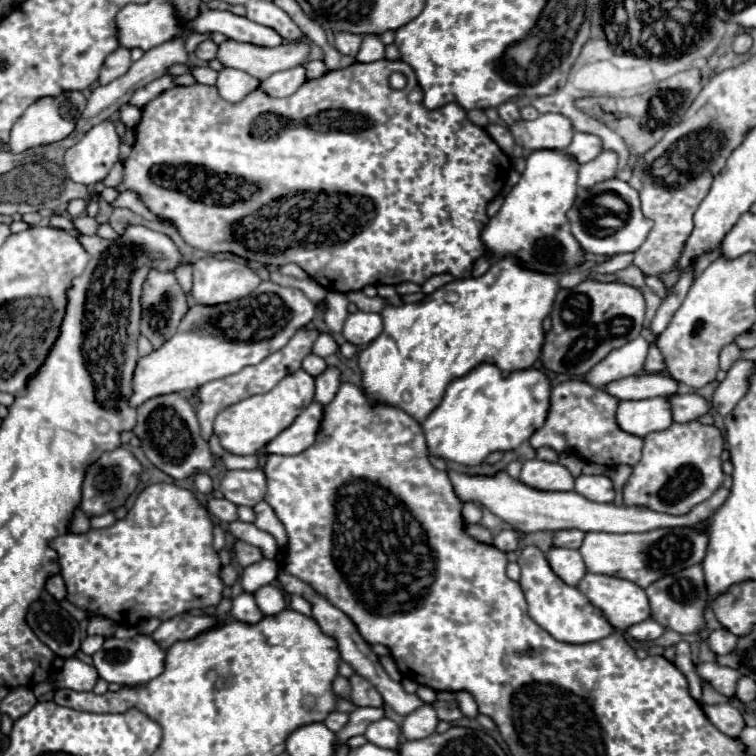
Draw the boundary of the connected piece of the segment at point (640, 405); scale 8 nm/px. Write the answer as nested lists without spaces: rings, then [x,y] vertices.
[[[647,398],[619,402],[617,422],[625,432],[641,438],[645,438],[649,432],[665,430],[673,424],[669,400],[671,398]]]

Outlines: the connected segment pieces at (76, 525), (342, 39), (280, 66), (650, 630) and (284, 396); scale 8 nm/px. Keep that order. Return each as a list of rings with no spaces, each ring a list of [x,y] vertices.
[[[77,508],[75,514],[73,514],[71,532],[87,532],[87,530],[89,530],[89,520],[85,518],[85,512],[81,512],[81,508]]]
[[[337,32],[335,34],[335,48],[341,54],[355,56],[359,52],[359,46],[361,46],[361,36],[353,36],[351,32]]]
[[[227,40],[219,46],[217,58],[223,66],[243,70],[257,80],[265,80],[277,70],[289,70],[295,66],[303,66],[309,56],[309,44],[305,40],[287,42],[277,48],[261,48],[253,44],[241,44],[235,40]]]
[[[653,618],[649,620],[643,620],[639,624],[633,624],[627,628],[629,636],[633,636],[635,640],[657,640],[661,634],[663,634],[663,626],[657,624]]]
[[[297,370],[285,376],[273,390],[267,394],[251,396],[223,412],[215,418],[215,432],[221,436],[221,446],[239,456],[249,456],[261,452],[265,444],[269,444],[279,432],[289,428],[293,420],[311,404],[315,398],[315,378],[309,376],[305,370]]]

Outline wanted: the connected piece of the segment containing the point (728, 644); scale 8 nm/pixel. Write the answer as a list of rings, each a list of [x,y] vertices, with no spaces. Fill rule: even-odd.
[[[719,628],[719,630],[711,632],[711,636],[709,636],[709,648],[715,654],[729,654],[735,646],[737,646],[737,636],[725,628]]]

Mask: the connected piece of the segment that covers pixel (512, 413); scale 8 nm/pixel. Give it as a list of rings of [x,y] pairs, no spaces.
[[[489,362],[479,364],[477,368],[473,368],[471,372],[449,384],[441,404],[421,424],[427,438],[427,452],[465,466],[477,466],[495,450],[503,450],[503,452],[515,450],[521,442],[529,440],[529,436],[537,428],[543,426],[549,414],[549,394],[551,394],[551,380],[543,370],[525,368],[525,370],[509,372],[509,376],[503,376],[497,364],[489,364]]]

